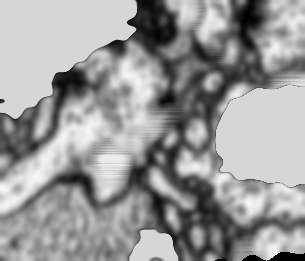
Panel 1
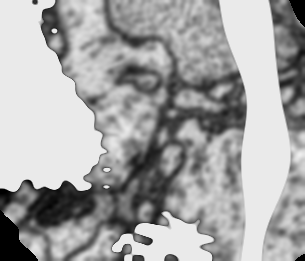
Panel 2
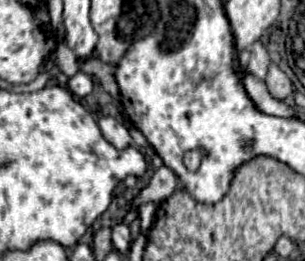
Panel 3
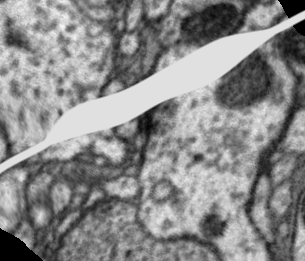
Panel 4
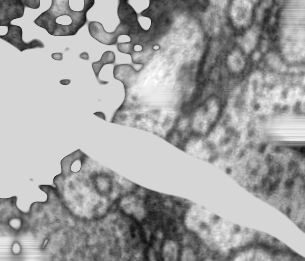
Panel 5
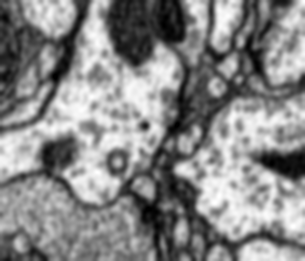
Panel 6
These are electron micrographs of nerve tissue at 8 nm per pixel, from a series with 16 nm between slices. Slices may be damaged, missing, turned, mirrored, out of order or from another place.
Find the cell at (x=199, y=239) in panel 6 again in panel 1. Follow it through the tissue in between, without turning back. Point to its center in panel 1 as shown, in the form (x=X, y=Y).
(x=214, y=233)

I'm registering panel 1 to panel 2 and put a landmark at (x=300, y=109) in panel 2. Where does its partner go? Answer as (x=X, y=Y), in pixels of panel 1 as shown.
(x=216, y=234)

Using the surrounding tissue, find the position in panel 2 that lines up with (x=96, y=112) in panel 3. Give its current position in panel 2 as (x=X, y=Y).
(x=163, y=182)

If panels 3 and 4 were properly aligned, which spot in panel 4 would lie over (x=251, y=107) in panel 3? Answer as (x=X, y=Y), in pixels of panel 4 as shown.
(x=244, y=198)

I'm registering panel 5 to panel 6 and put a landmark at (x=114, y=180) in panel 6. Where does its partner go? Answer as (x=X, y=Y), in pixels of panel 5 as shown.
(x=101, y=199)

